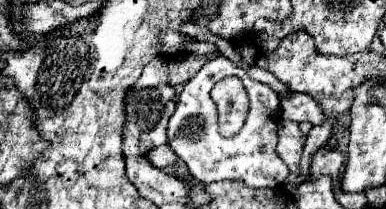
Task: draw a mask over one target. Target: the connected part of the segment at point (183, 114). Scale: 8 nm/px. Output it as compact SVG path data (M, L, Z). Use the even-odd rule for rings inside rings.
M218 56L204 64L200 72L190 78L178 94L176 112L170 116L168 124L168 144L186 162L190 174L200 182L208 184L218 180L242 180L252 188L278 188L288 178L288 166L276 154L276 130L280 122L278 104L280 98L270 86L252 80L244 68L232 64L224 56ZM226 76L238 76L244 86L250 88L250 114L246 120L246 130L242 130L234 138L220 136L216 104L210 98L212 86Z

